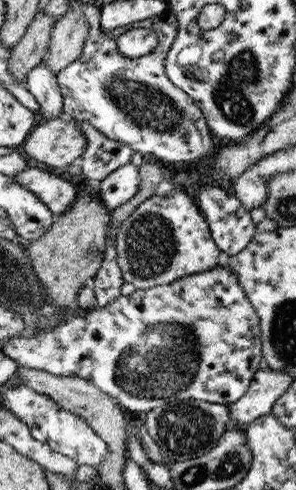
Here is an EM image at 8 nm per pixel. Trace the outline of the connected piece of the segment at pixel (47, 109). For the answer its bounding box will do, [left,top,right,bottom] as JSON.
[25,60,63,126]

